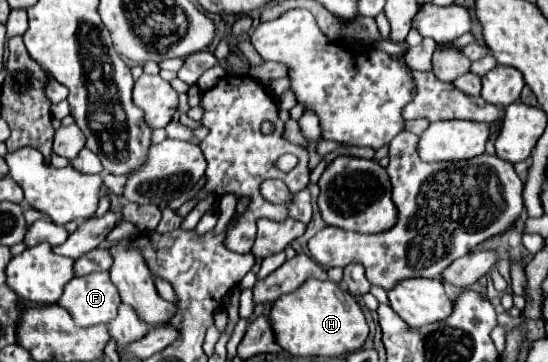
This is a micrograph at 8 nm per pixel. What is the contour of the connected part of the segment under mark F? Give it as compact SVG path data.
M104 271L70 279L64 287L62 299L58 299L58 305L70 313L78 327L92 327L112 321L120 301L118 289L110 281L108 271Z

